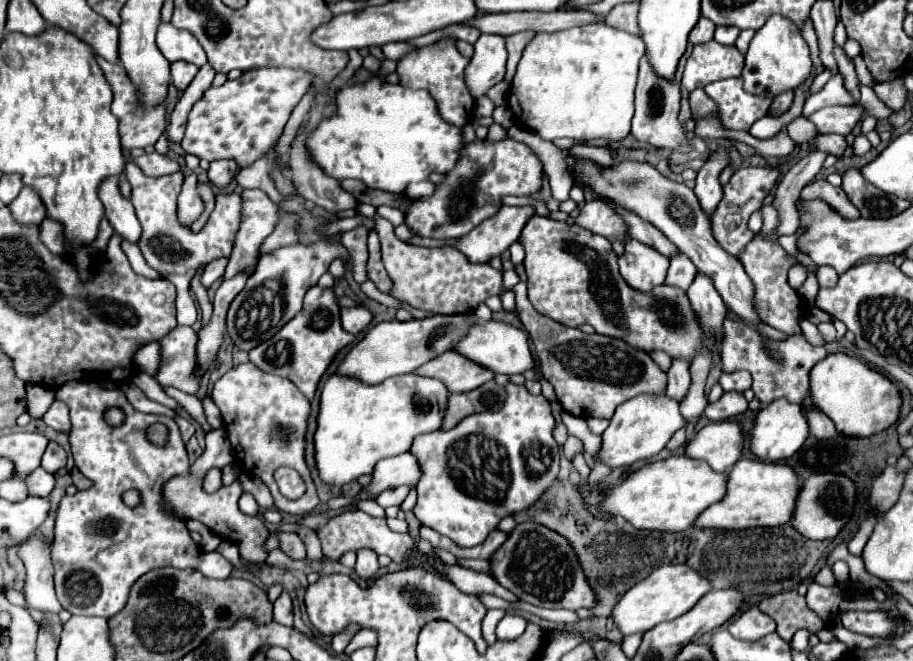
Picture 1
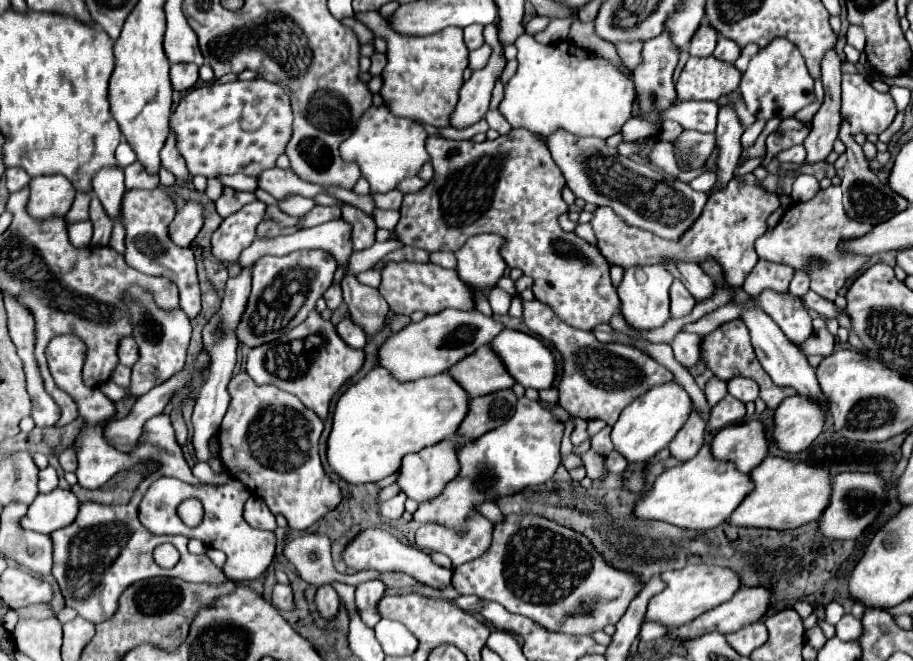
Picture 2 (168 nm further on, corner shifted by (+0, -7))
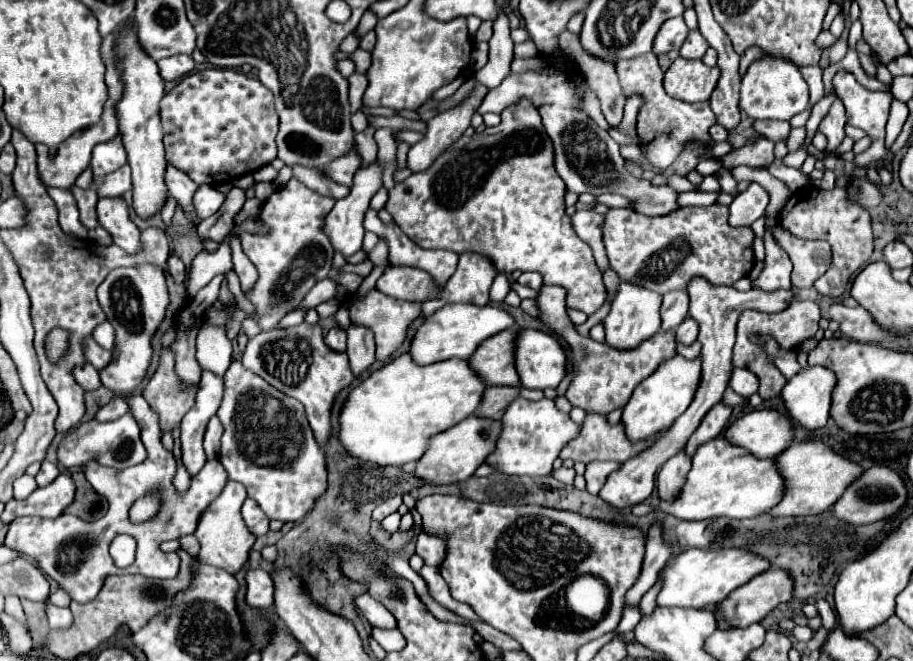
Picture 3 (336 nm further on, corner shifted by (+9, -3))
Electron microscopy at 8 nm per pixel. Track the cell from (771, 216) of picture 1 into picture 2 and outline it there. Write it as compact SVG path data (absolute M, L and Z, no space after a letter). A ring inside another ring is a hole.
M830 186L826 190L818 190L816 196L808 202L794 202L780 222L772 228L766 230L758 240L756 240L756 252L760 258L778 262L778 264L788 264L794 270L804 270L810 276L810 288L820 294L826 300L834 300L840 288L846 284L850 276L854 276L862 264L868 260L864 256L850 256L850 254L840 254L838 242L844 238L856 238L862 236L870 230L870 224L852 220L846 216L842 208L842 192L840 186Z

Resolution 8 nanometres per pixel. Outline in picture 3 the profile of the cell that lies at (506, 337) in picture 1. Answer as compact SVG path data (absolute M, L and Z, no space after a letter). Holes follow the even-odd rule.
M541 330L519 332L515 360L523 388L557 388L567 374L567 354L561 342Z

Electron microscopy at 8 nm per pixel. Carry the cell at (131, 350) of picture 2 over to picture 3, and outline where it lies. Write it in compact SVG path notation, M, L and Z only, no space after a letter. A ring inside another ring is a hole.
M105 320L101 322L95 330L93 330L93 338L97 340L99 346L103 346L105 350L113 350L113 340L115 340L115 332L113 332L113 326Z

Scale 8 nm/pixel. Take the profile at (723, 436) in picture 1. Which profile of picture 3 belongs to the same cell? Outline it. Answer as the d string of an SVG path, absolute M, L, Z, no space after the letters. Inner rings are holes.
M753 410L731 422L725 438L747 448L757 458L775 458L793 442L795 426L783 412Z

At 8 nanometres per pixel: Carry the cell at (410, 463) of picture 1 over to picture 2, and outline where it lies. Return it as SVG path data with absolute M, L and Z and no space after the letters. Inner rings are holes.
M450 438L450 440L444 440L444 442L438 442L434 446L428 446L420 452L414 452L414 454L408 454L402 458L402 464L400 464L400 470L396 472L398 474L398 480L396 480L396 486L400 488L400 492L404 492L408 498L416 500L416 502L426 502L434 496L438 496L438 492L442 492L444 484L448 484L456 472L458 472L458 460L456 460L456 446L458 444L464 444L466 440L464 438Z

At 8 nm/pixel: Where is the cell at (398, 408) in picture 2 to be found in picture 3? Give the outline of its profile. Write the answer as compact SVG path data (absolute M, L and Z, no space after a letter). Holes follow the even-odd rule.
M403 354L349 392L339 416L341 444L351 456L379 466L419 460L435 434L449 430L479 408L485 388L487 384L469 366L469 360L449 358L419 366L411 354Z

